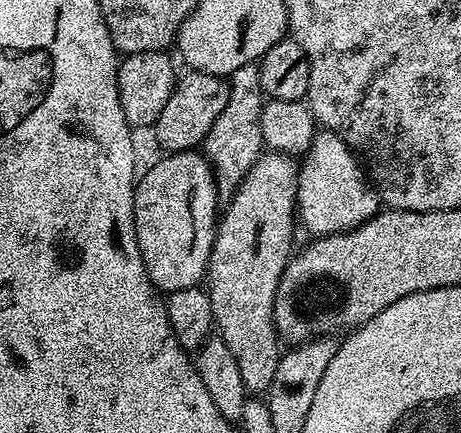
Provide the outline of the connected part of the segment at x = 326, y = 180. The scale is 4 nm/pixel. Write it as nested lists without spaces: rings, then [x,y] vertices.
[[[317,130],[313,133],[311,146],[299,160],[297,173],[297,211],[299,224],[306,228],[310,237],[330,236],[332,232],[347,232],[367,222],[379,211],[377,189],[373,187],[362,161],[355,155],[353,149],[341,141],[334,132]]]

